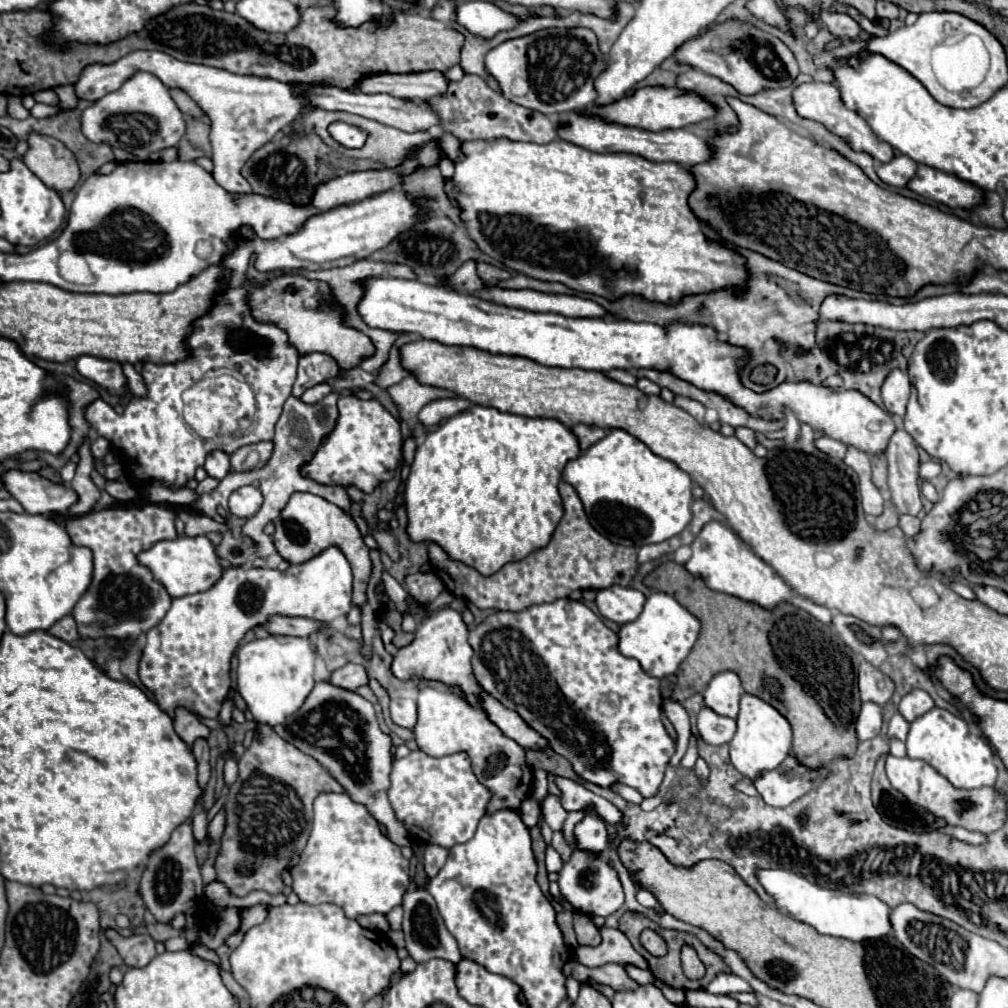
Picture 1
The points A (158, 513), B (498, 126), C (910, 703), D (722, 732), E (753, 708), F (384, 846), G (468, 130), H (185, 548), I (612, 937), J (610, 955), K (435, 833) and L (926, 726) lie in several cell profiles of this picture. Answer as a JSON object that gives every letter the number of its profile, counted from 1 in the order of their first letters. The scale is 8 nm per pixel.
{"A":1,"B":2,"C":3,"D":4,"E":5,"F":6,"G":2,"H":7,"I":8,"J":8,"K":9,"L":10}

